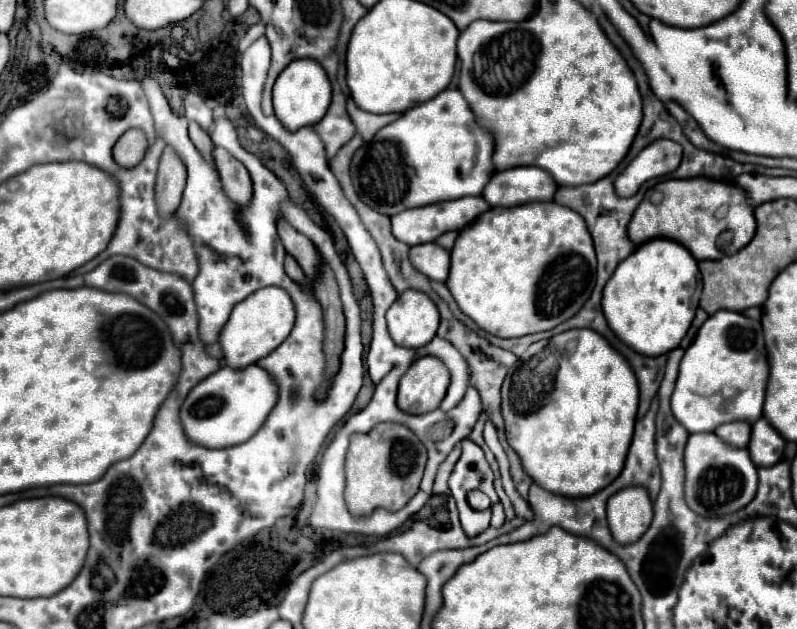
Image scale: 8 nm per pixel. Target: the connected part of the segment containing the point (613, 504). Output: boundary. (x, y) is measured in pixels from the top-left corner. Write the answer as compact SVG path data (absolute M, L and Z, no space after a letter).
M621 488L607 502L607 520L619 544L631 544L643 536L651 524L653 506L647 488Z

